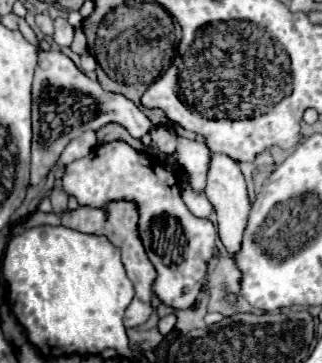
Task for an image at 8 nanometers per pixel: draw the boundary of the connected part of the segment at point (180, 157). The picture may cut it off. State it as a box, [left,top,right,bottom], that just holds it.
[177,140,211,192]

